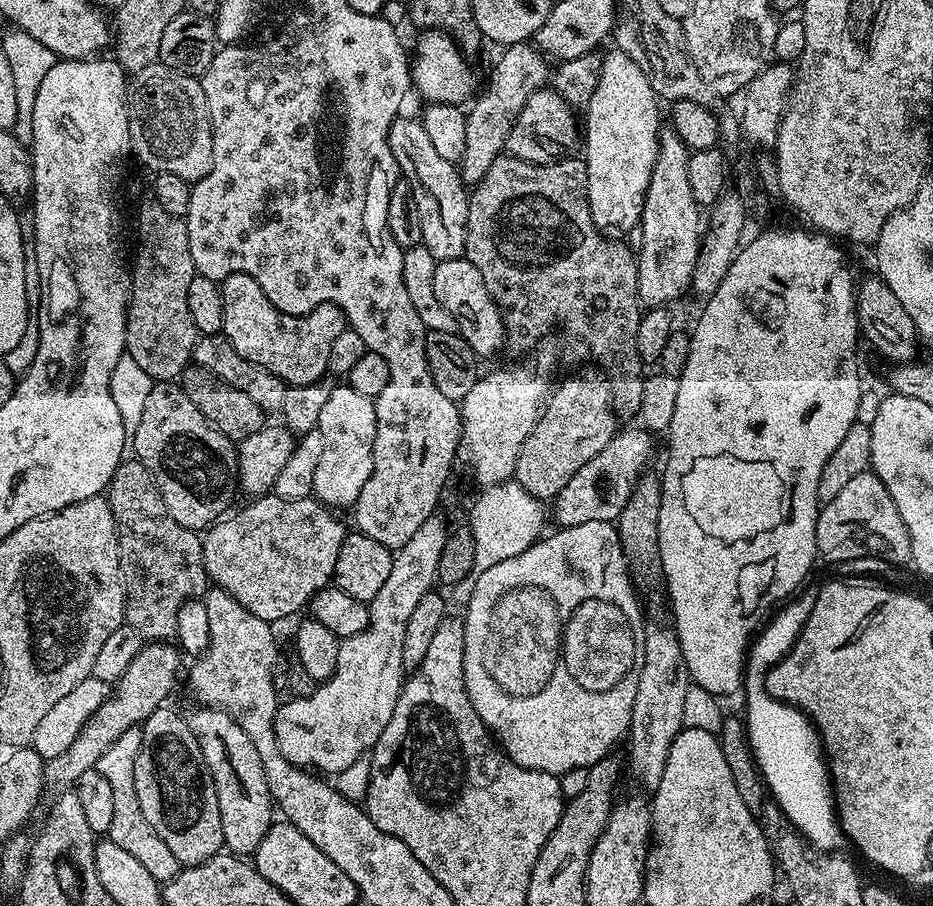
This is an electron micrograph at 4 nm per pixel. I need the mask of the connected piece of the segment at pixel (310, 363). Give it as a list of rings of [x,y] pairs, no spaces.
[[[235,272],[222,282],[224,330],[227,343],[250,362],[275,373],[288,386],[303,386],[321,379],[328,372],[330,346],[346,330],[344,311],[339,304],[319,304],[305,316],[279,312],[266,298],[262,286],[250,274]]]

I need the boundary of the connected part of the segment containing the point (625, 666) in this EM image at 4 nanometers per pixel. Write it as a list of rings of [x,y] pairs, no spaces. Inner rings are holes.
[[[613,521],[582,522],[582,526],[569,528],[557,527],[553,536],[545,535],[537,539],[522,554],[490,566],[490,570],[480,572],[475,577],[472,597],[468,600],[468,613],[463,613],[464,622],[464,685],[470,702],[482,718],[482,722],[492,733],[497,745],[505,757],[520,768],[529,768],[534,772],[549,772],[551,776],[561,777],[575,768],[589,769],[598,761],[605,759],[608,752],[620,739],[629,735],[632,724],[635,695],[641,660],[644,659],[644,614],[638,593],[632,586],[628,575],[628,564],[624,561],[624,547],[620,544],[620,534]]]

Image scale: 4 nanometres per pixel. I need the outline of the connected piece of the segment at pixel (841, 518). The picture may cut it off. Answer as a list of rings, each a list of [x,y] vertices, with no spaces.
[[[869,470],[849,482],[838,498],[823,505],[816,519],[816,550],[828,560],[860,560],[863,556],[877,556],[892,564],[908,564],[912,559],[912,542],[902,514],[894,504],[880,476]]]

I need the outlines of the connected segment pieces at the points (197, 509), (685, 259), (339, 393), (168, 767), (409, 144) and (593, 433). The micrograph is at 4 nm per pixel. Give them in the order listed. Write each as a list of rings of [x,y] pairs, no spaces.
[[[153,383],[142,410],[142,422],[130,444],[136,447],[135,459],[142,461],[155,478],[162,502],[166,502],[174,522],[204,530],[233,507],[240,480],[237,445],[200,413],[179,383]]]
[[[664,130],[660,133],[660,153],[656,156],[656,165],[652,171],[652,180],[648,183],[648,194],[644,197],[644,214],[640,218],[638,233],[640,232],[640,252],[638,251],[638,266],[637,266],[637,280],[641,283],[641,287],[636,291],[635,295],[638,297],[641,305],[647,306],[649,309],[658,308],[661,306],[671,305],[671,300],[676,300],[684,291],[689,291],[692,283],[692,275],[696,269],[696,261],[701,259],[700,241],[702,239],[702,220],[700,224],[701,209],[694,202],[694,198],[690,194],[690,178],[686,178],[686,166],[688,165],[688,158],[690,150],[685,147],[670,130]]]
[[[350,386],[333,387],[326,406],[318,417],[318,431],[322,434],[322,454],[318,470],[314,470],[312,496],[329,509],[355,505],[366,478],[374,470],[374,434],[376,433],[376,406],[373,397],[358,394]]]
[[[168,706],[156,708],[142,725],[142,750],[138,750],[138,758],[134,762],[134,786],[138,790],[138,803],[142,805],[142,814],[146,814],[146,822],[154,826],[154,834],[166,842],[180,865],[202,864],[224,848],[218,794],[214,790],[210,770],[202,758],[200,744],[192,732],[191,723],[185,717],[183,720],[178,713],[171,712]]]
[[[398,118],[388,131],[388,145],[396,159],[399,175],[407,180],[418,202],[418,218],[422,218],[422,244],[433,261],[458,260],[465,255],[468,234],[469,189],[460,177],[457,165],[434,151],[430,134],[423,123]]]
[[[581,383],[568,384],[556,396],[550,413],[542,419],[542,427],[528,440],[527,447],[520,448],[514,480],[535,500],[555,501],[565,480],[608,439],[608,433],[612,430],[612,416],[606,410],[607,399],[599,400],[592,394],[591,387]]]

